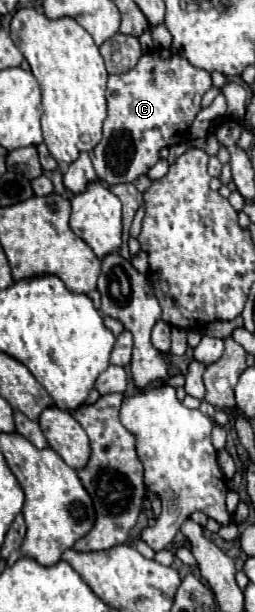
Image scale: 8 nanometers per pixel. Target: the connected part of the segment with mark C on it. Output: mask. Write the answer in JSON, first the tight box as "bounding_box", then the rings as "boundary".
{"bounding_box":[91,48,211,186],"boundary":[[[165,48],[141,56],[141,60],[133,70],[119,76],[109,76],[109,88],[107,88],[109,116],[103,124],[103,140],[97,144],[97,148],[91,150],[91,160],[97,176],[105,180],[109,186],[113,186],[123,182],[133,182],[139,176],[147,174],[149,168],[159,162],[161,148],[169,148],[183,140],[191,120],[201,110],[201,98],[209,88],[211,88],[209,72],[191,66],[183,56],[171,54],[171,50]]]}

